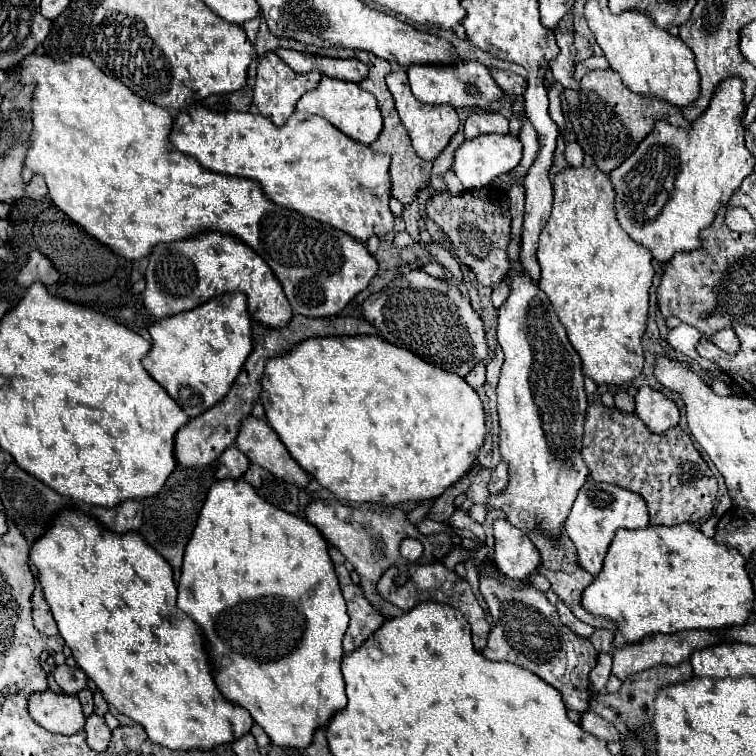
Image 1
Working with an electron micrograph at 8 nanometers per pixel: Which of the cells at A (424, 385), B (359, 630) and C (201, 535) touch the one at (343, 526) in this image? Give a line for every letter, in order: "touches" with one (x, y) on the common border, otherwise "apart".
A: touches (343, 501)
B: touches (370, 602)
C: touches (317, 528)

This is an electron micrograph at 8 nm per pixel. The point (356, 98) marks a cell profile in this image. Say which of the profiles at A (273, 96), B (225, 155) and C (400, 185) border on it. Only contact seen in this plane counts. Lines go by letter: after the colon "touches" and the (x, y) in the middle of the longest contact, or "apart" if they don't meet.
A: touches (306, 92)
B: touches (333, 126)
C: touches (379, 110)

